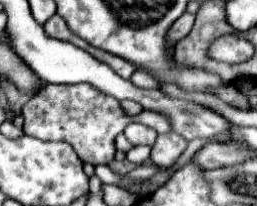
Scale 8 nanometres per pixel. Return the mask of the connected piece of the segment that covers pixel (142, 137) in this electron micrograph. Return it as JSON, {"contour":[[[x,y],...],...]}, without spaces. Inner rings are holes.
{"contour":[[[138,122],[128,124],[126,130],[124,130],[124,134],[126,134],[126,138],[130,140],[132,146],[138,146],[138,144],[148,144],[148,146],[152,146],[154,140],[156,140],[156,136],[158,136],[152,128],[148,128],[148,126],[144,126],[144,124],[138,124]]]}

